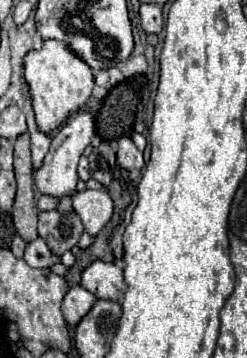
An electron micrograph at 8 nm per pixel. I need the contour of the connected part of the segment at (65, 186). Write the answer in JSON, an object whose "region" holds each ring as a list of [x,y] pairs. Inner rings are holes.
{"region":[[[77,112],[73,114],[53,136],[51,140],[51,148],[47,152],[47,156],[43,158],[43,164],[39,170],[35,170],[35,186],[41,194],[53,196],[57,200],[61,200],[63,196],[73,196],[77,190],[77,162],[83,154],[83,150],[89,146],[91,138],[95,136],[95,122],[93,116],[87,112]]]}

